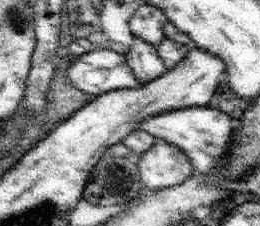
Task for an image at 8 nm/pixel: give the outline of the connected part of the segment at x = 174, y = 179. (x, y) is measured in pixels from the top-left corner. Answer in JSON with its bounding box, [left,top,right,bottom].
[139,141,192,188]

